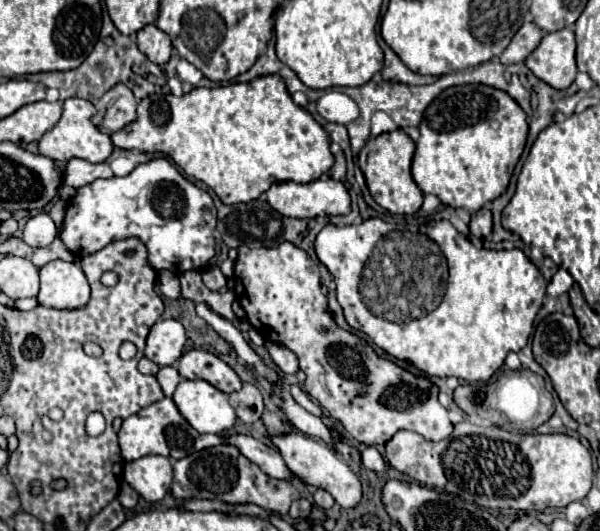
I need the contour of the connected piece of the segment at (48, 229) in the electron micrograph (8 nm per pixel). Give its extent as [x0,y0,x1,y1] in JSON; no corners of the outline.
[23,214,57,248]

